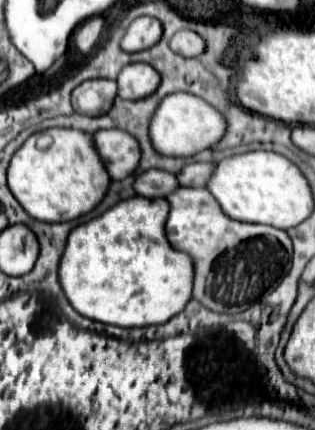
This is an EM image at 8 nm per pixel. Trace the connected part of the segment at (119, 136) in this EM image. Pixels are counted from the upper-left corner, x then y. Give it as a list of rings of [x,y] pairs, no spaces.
[[[103,129],[93,133],[93,141],[113,181],[125,179],[139,165],[139,153],[141,153],[139,143],[127,131]]]

